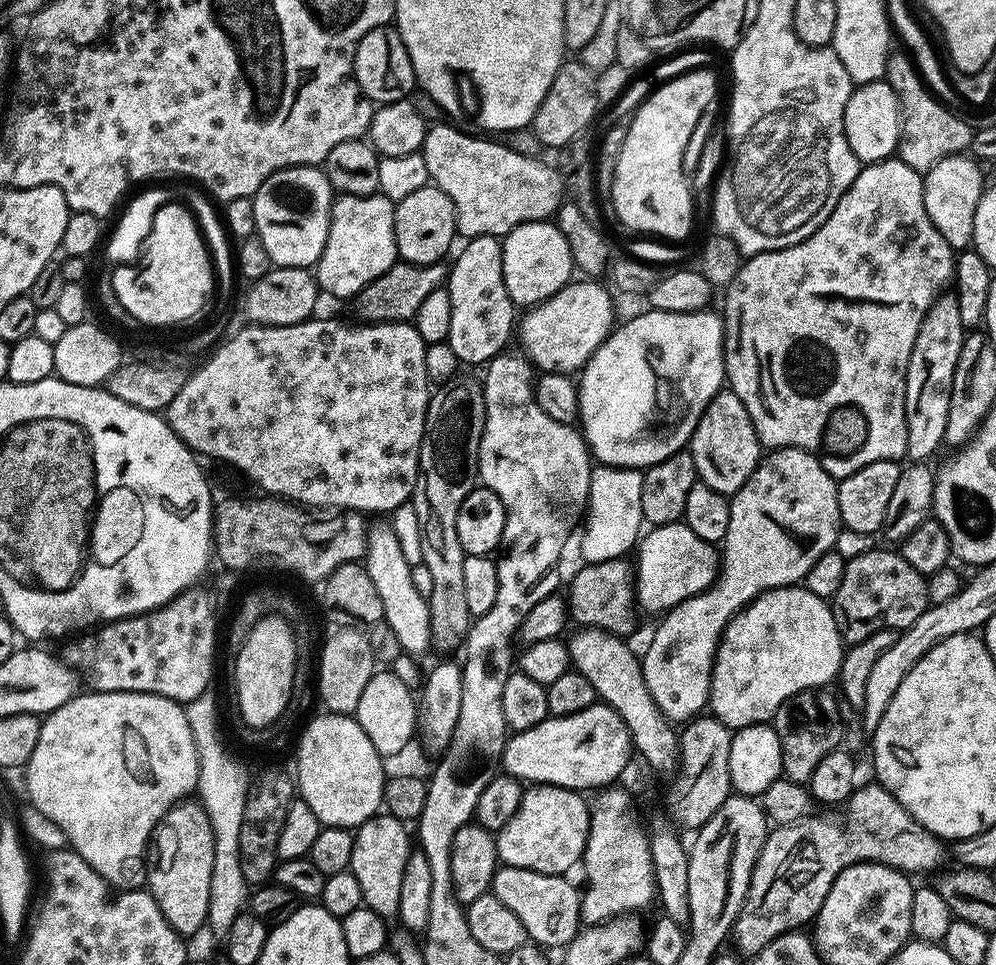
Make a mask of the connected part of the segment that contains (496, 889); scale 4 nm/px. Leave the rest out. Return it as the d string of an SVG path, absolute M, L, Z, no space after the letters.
M497 867L492 879L491 895L497 896L522 922L524 931L529 941L543 946L545 949L559 949L566 946L581 931L580 918L581 893L576 893L574 885L568 881L567 875L551 876L525 868Z

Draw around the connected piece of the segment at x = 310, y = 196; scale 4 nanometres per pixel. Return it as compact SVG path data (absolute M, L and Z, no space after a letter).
M303 164L297 168L283 168L262 182L256 195L251 197L254 222L256 235L262 246L266 246L266 254L270 254L275 267L311 269L315 265L326 244L333 199L332 183L320 166Z

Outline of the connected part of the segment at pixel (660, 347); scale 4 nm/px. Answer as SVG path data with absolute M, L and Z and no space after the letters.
M647 310L641 316L628 320L624 325L613 327L605 340L594 350L594 354L584 363L578 376L578 424L582 429L584 443L588 451L601 465L611 468L647 470L652 465L670 458L673 452L681 451L691 441L694 430L698 426L698 418L706 410L710 398L718 394L725 387L724 374L724 322L719 315L693 312L658 312Z

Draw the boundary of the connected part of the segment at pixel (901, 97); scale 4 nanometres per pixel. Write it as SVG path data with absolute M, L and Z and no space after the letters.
M903 50L888 53L884 71L888 85L895 92L900 103L900 143L898 159L906 162L910 170L928 172L935 164L947 156L959 156L969 151L972 142L973 125L968 125L960 116L951 112L945 101L937 98L932 89L920 78L911 56Z

